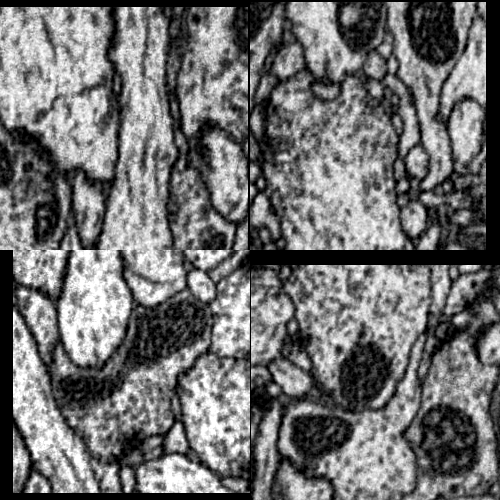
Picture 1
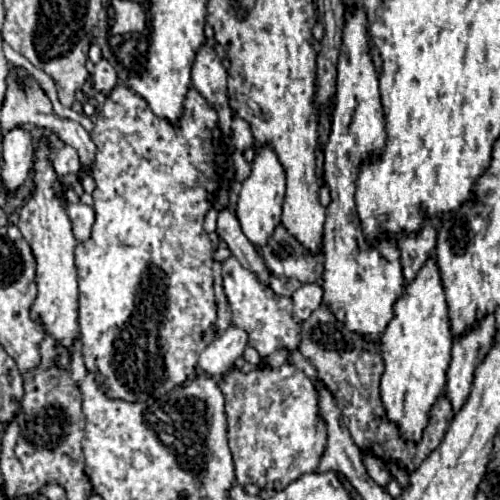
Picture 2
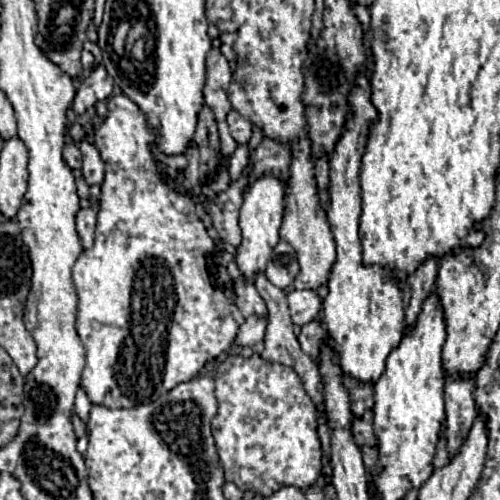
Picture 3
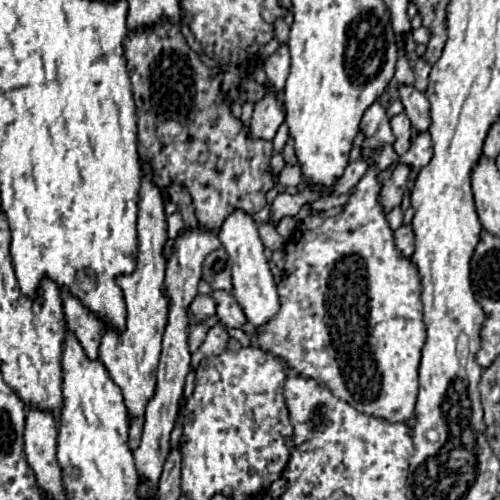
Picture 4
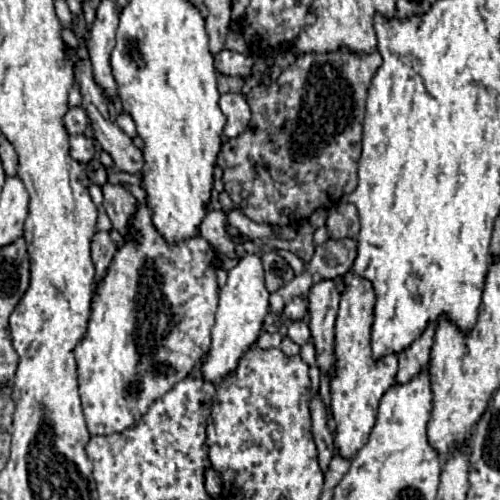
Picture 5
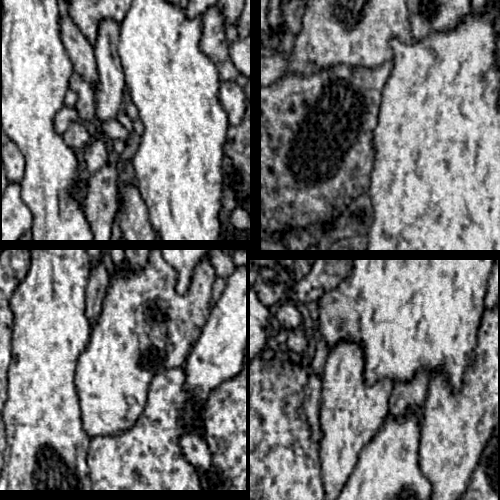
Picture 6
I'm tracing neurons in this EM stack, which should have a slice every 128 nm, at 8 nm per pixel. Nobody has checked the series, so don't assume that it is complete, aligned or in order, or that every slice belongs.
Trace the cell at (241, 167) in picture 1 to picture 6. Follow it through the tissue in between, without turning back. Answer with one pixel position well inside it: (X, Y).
(219, 356)

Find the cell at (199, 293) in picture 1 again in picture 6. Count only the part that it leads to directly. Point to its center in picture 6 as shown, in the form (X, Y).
(290, 318)

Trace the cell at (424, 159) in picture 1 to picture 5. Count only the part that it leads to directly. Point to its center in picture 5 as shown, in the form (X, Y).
(82, 149)

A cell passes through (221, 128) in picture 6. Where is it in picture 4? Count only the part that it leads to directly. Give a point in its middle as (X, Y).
(342, 55)

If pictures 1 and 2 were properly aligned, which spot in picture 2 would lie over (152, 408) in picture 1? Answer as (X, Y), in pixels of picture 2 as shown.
(359, 416)

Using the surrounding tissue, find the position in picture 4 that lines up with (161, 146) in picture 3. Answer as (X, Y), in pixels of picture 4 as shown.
(338, 146)

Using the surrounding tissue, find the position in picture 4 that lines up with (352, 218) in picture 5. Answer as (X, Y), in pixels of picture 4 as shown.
(147, 218)

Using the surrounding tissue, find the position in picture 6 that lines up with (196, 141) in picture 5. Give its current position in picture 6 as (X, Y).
(197, 130)

